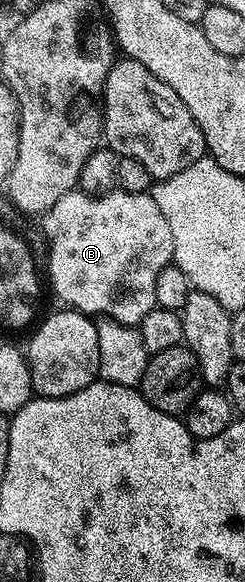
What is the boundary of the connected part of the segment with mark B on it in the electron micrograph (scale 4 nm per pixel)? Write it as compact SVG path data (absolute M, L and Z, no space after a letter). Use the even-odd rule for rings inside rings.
M75 191L60 195L41 221L42 229L50 240L50 281L63 306L87 315L102 313L98 315L135 327L142 322L144 315L148 315L148 311L156 308L156 275L173 262L174 244L168 219L164 219L160 207L156 207L153 195L115 191L102 197L90 197Z

